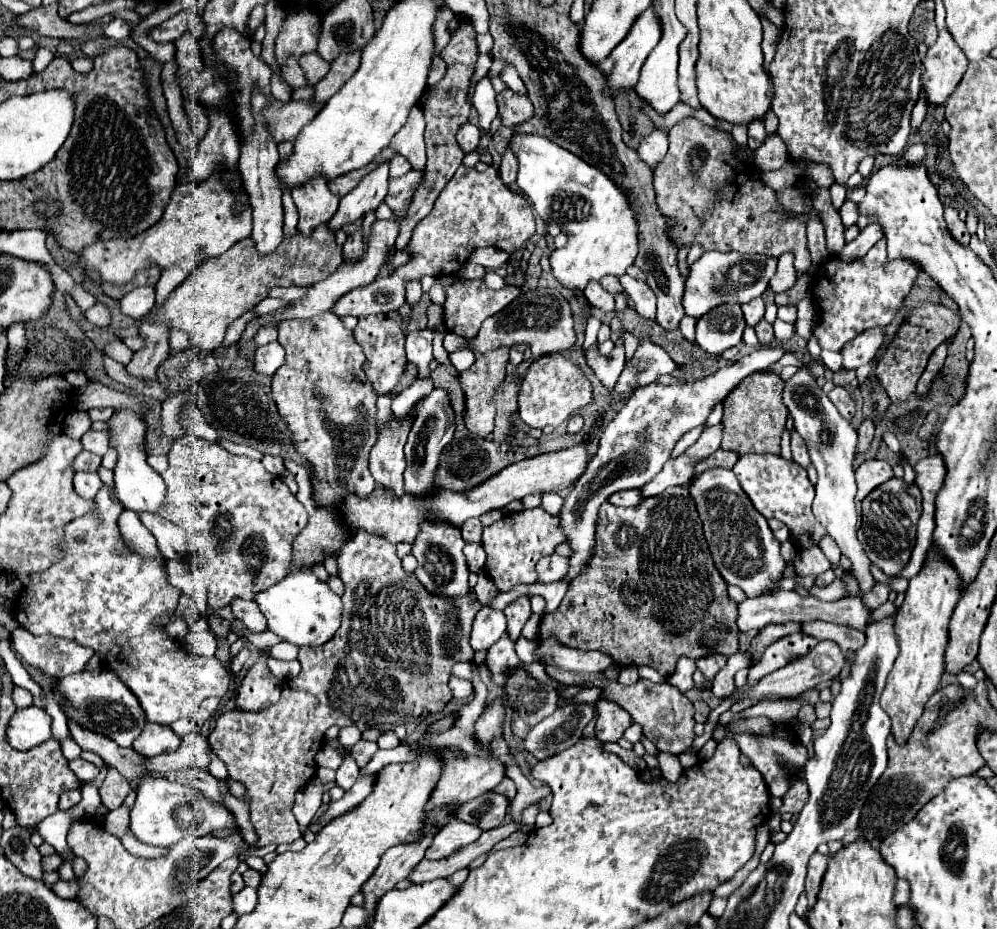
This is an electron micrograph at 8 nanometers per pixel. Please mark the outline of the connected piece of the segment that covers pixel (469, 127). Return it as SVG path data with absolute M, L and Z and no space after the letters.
M469 122L465 126L461 126L461 130L457 132L457 144L461 146L461 150L465 154L473 152L479 146L479 138L481 138L481 130Z

